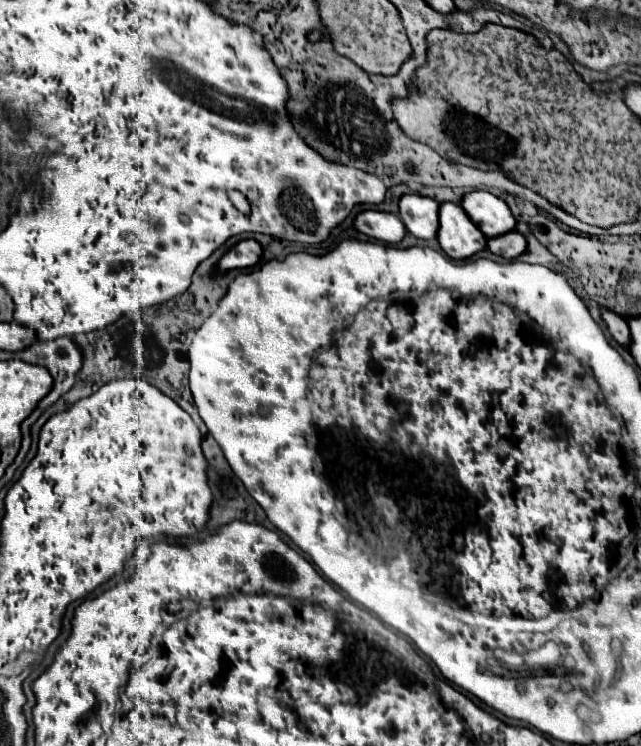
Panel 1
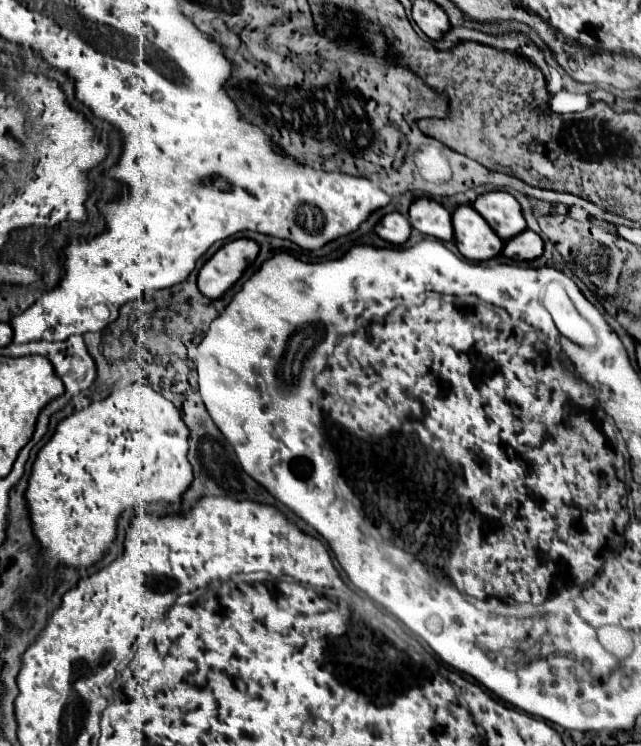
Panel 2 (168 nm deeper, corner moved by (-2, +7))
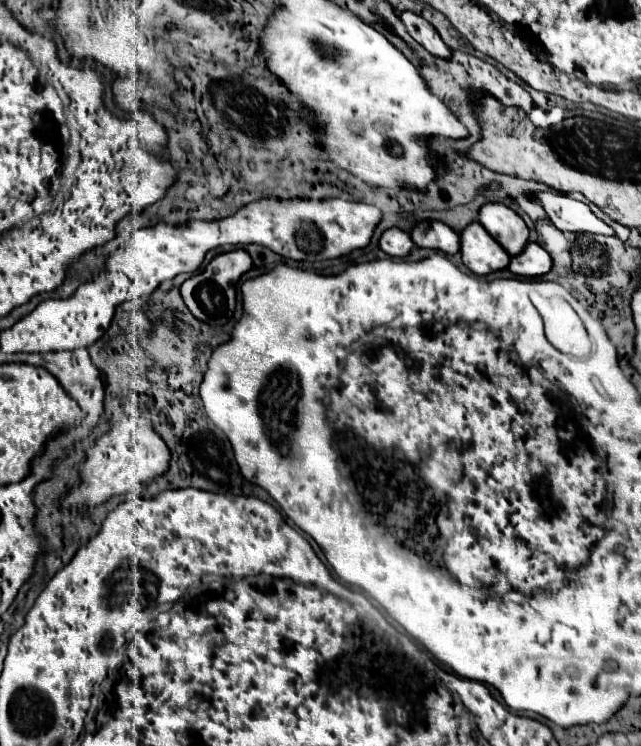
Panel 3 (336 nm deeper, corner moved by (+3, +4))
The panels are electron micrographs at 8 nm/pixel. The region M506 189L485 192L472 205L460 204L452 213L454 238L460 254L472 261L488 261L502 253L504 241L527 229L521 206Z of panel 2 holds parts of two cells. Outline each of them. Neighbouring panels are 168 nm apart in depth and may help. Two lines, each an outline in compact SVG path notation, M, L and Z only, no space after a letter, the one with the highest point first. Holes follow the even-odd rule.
M506 189L485 192L476 197L473 208L487 221L502 241L514 238L527 229L521 206Z
M460 204L452 213L454 238L460 254L472 261L488 261L502 253L504 241L497 236L473 205Z

